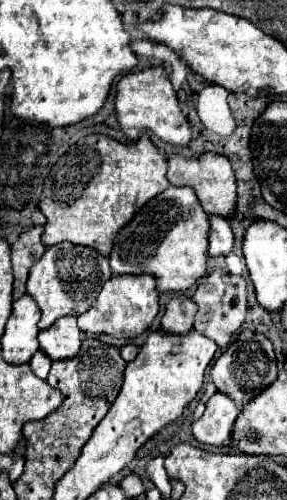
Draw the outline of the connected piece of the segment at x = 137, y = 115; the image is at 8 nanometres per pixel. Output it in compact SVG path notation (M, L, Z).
M147 67L143 71L123 75L117 83L115 113L119 119L121 131L129 139L137 139L143 131L153 131L159 139L173 143L173 145L187 145L191 139L191 127L185 115L181 113L177 95L163 67Z

